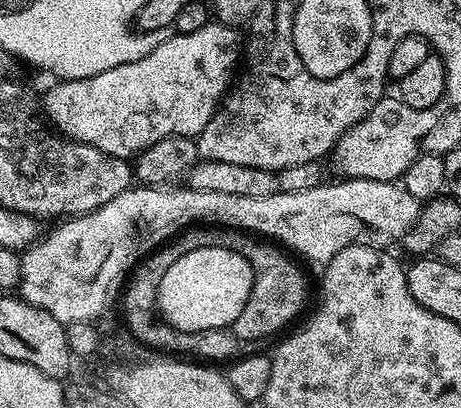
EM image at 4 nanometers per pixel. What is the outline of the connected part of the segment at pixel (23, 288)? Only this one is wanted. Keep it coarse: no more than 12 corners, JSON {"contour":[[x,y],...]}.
{"contour":[[401,183],[269,196],[131,186],[21,253],[17,291],[97,321],[131,269],[191,226],[325,266],[418,221]]}

